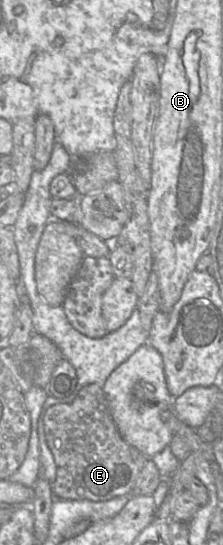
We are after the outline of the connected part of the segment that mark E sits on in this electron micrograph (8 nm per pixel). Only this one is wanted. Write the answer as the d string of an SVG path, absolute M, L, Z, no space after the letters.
M97 384L80 387L69 403L42 409L39 418L56 465L56 477L51 484L55 499L99 502L128 495L145 463L151 459L123 439L110 414L106 396Z

